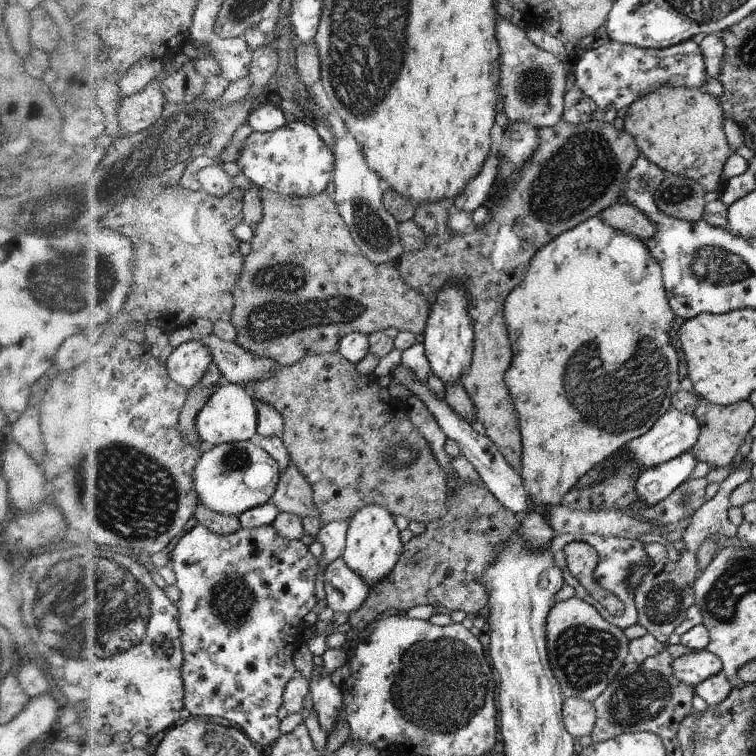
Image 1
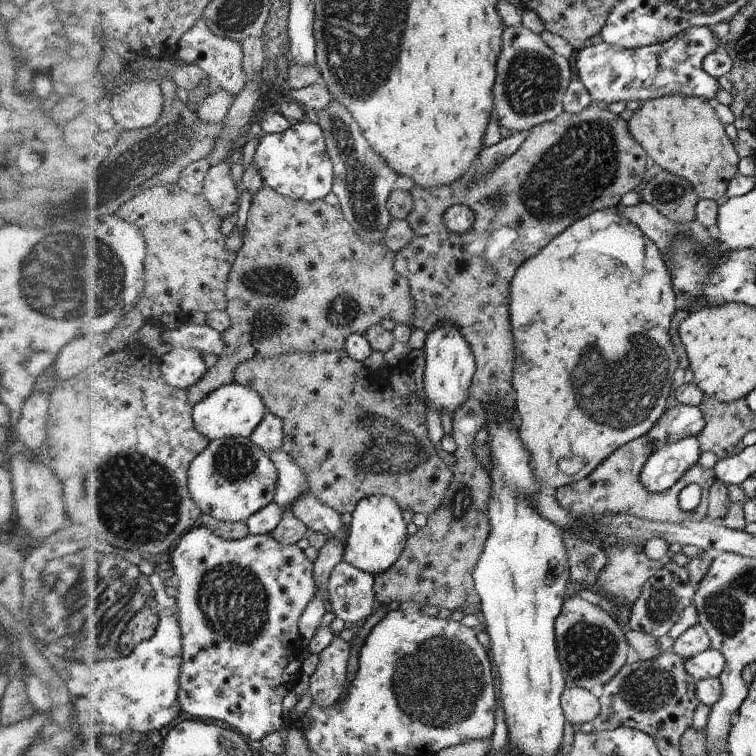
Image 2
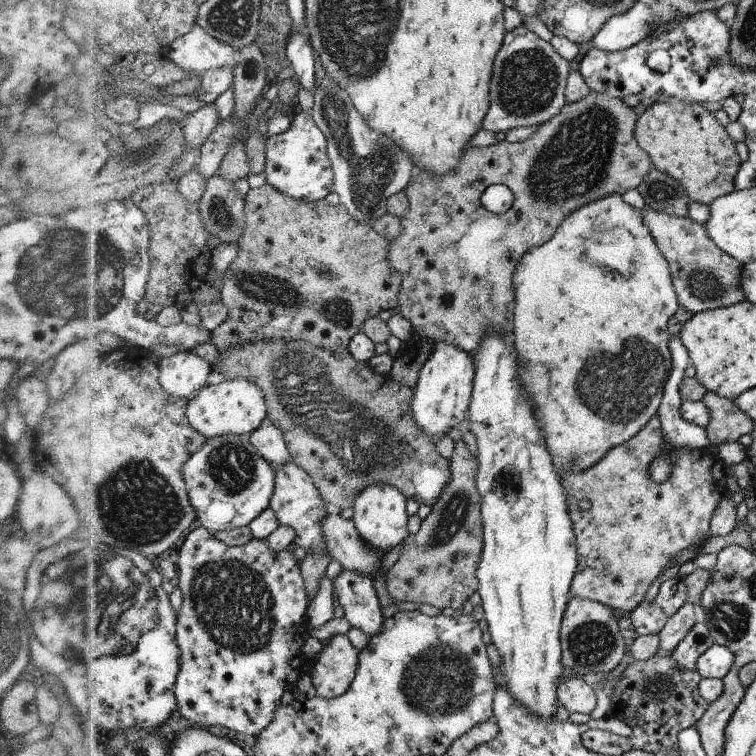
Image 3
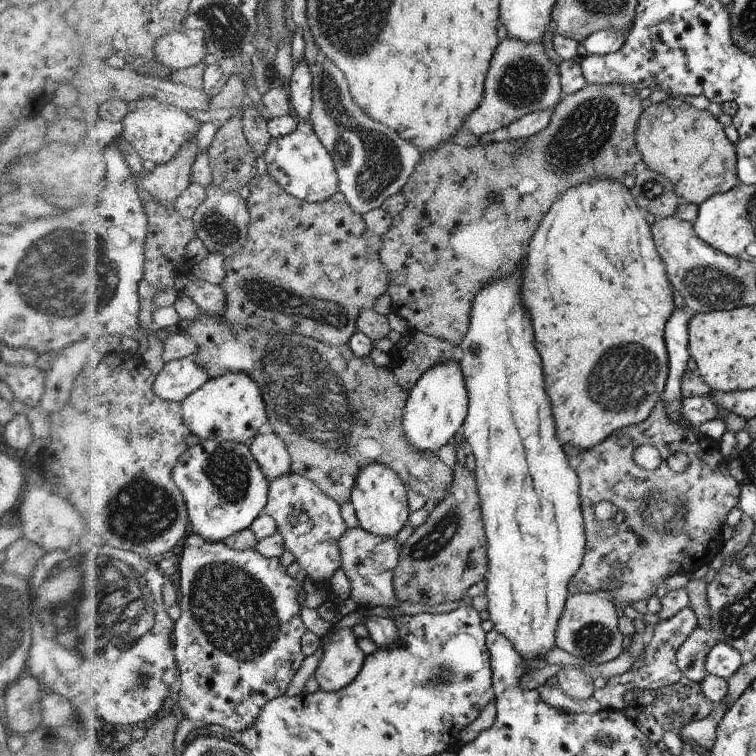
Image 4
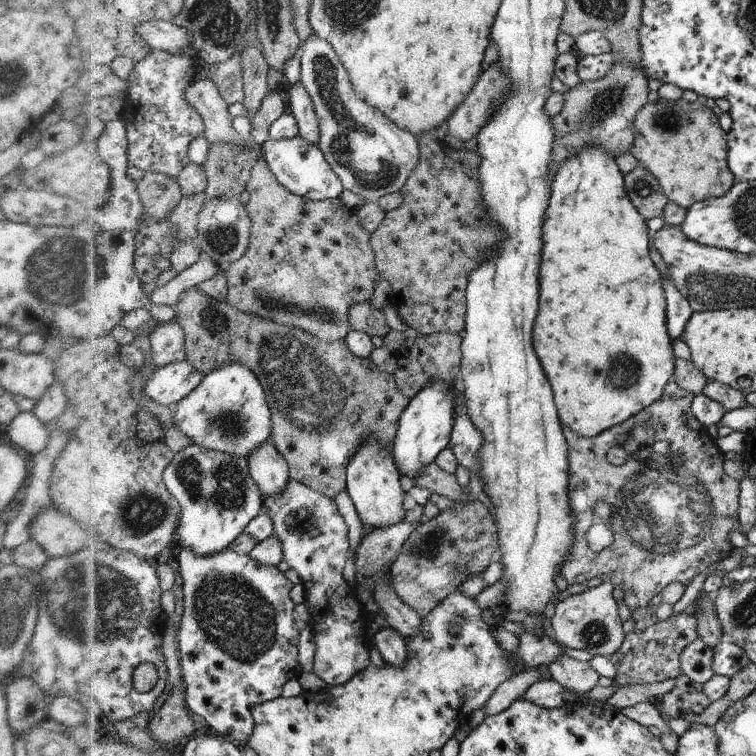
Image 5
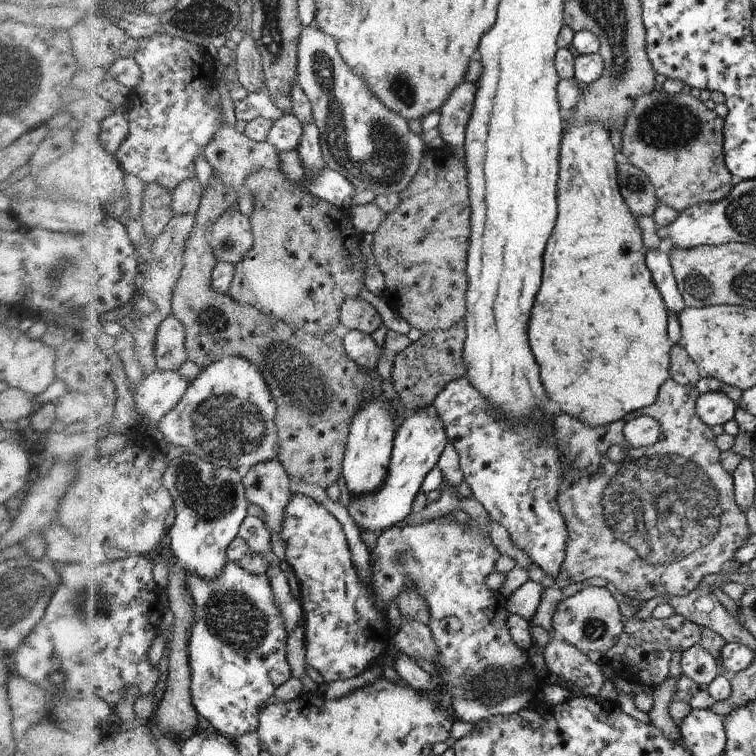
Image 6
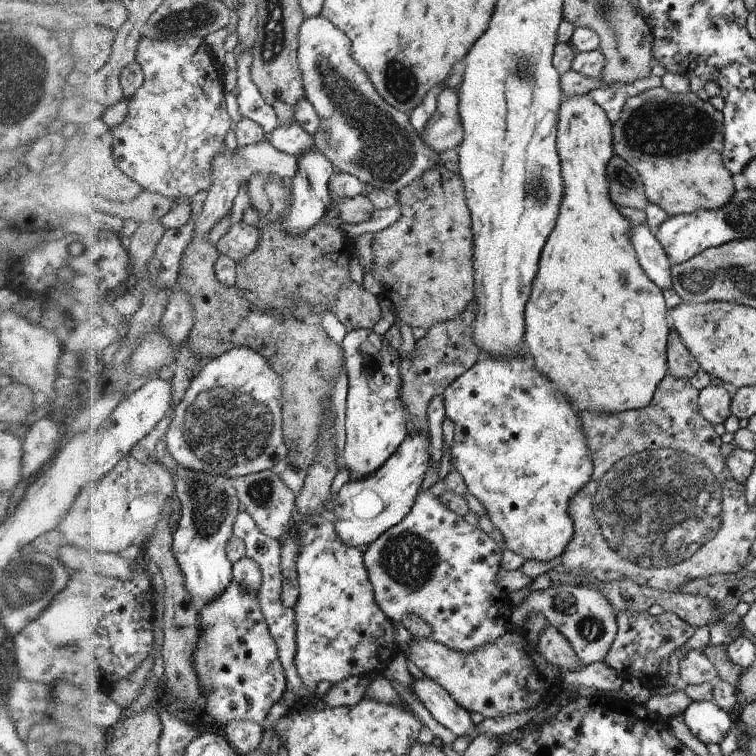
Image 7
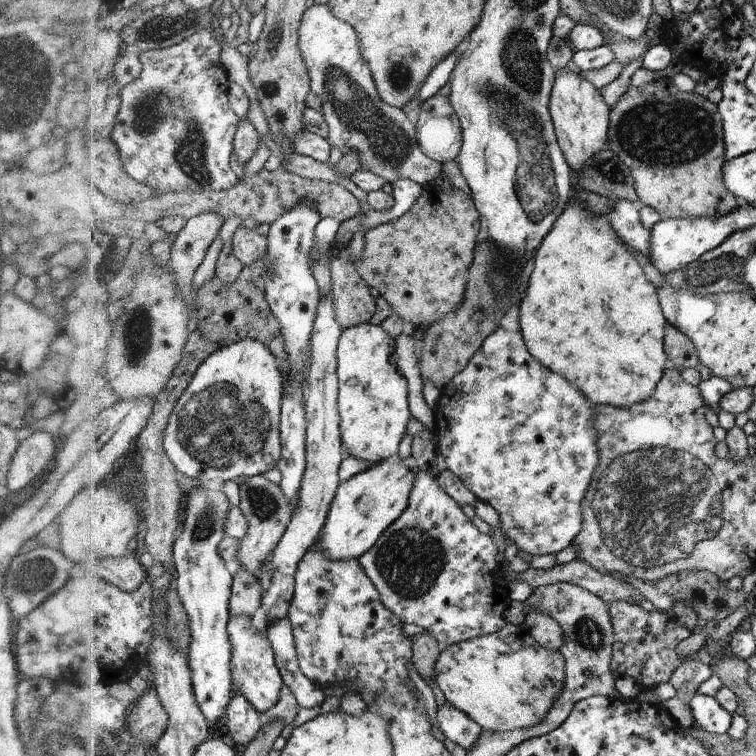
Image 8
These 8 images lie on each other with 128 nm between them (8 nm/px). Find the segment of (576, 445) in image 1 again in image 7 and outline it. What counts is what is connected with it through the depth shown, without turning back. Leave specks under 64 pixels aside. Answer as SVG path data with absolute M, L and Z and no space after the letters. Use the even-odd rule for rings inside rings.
M588 94L582 96L570 96L563 98L561 111L558 112L558 132L557 132L557 151L561 157L562 182L564 182L564 198L561 202L560 214L557 218L557 226L554 227L553 234L549 236L548 242L541 254L541 266L538 267L538 276L534 279L532 294L529 302L525 306L525 344L527 352L532 355L535 367L552 382L556 390L560 390L574 406L579 414L616 414L629 410L640 410L646 408L653 402L653 396L661 384L661 380L669 374L666 366L666 340L668 338L668 320L666 320L666 304L662 289L650 280L645 269L641 267L640 258L634 254L634 244L630 240L630 220L620 214L619 209L614 208L610 202L610 182L609 164L614 158L614 148L612 148L612 132L610 132L610 120L606 112Z

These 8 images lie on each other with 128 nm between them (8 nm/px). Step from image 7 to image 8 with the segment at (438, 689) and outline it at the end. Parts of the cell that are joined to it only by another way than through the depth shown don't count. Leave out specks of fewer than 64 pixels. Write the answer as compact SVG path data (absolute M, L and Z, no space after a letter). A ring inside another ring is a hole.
M450 702L437 706L437 722L440 730L448 740L462 746L464 750L472 750L477 744L478 736L481 736L482 727L477 721L468 717L465 712L452 706Z

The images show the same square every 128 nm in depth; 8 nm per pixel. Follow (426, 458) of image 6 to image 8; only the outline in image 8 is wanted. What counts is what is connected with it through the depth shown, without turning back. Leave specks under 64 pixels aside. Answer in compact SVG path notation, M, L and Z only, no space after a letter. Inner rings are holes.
M396 456L371 465L338 485L328 524L320 536L320 546L324 548L324 554L328 558L332 558L334 562L357 559L374 546L390 524L394 524L409 506L410 495L417 482L414 480L414 467L412 458Z

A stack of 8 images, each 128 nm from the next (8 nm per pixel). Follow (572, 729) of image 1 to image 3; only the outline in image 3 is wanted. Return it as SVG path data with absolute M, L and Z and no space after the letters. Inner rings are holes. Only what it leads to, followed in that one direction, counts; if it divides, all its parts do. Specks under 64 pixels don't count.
M566 678L557 687L557 700L571 713L591 714L597 704L595 688L583 679Z

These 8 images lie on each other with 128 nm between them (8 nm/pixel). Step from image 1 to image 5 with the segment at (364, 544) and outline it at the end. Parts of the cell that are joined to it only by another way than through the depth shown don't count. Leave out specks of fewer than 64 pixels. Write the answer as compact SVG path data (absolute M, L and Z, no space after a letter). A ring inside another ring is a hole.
M376 436L362 442L362 448L350 458L346 475L346 490L354 503L361 522L372 528L388 528L404 521L404 489L400 484L400 472L390 452L382 448Z

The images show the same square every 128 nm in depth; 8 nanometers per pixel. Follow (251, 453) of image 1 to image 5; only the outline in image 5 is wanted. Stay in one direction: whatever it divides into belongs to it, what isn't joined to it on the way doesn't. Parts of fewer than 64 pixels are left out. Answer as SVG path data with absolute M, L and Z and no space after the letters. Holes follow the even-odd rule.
M193 444L177 453L165 472L165 478L170 492L184 508L178 528L180 550L190 548L202 556L220 554L231 547L266 505L267 497L254 480L251 460L246 456Z

